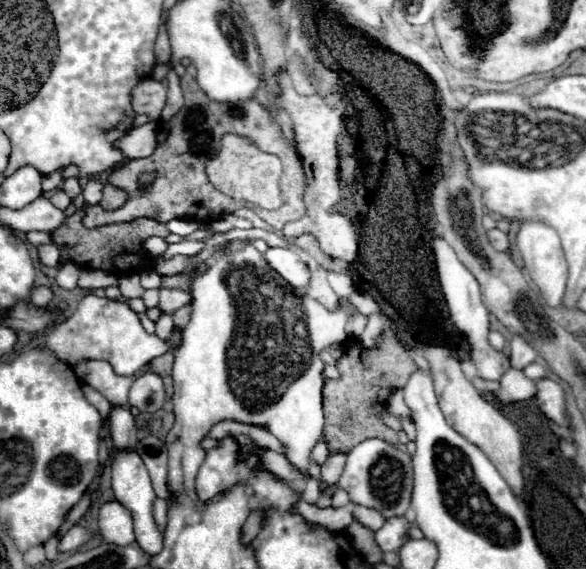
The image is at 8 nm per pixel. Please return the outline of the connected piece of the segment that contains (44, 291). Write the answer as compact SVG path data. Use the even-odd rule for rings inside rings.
M35 287L35 289L31 291L31 301L33 301L35 305L39 305L39 307L49 305L51 299L53 299L53 293L51 293L49 287Z

